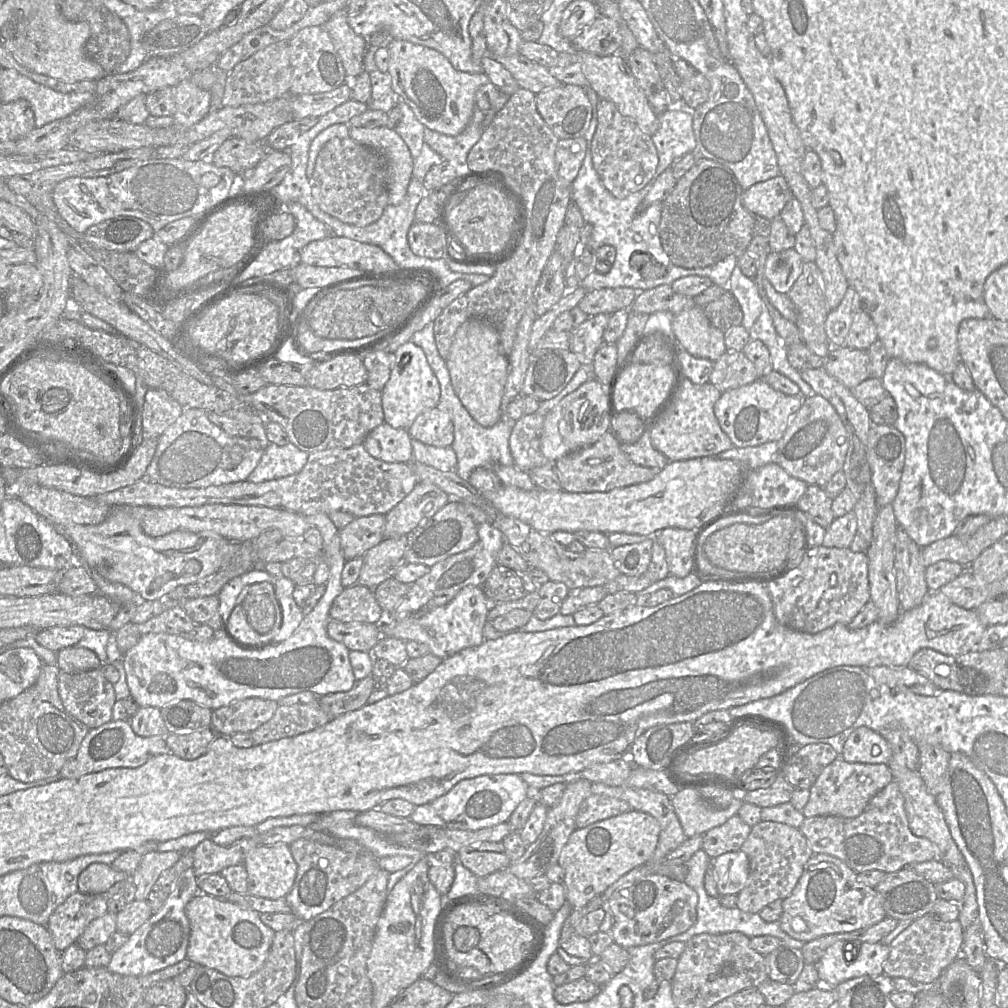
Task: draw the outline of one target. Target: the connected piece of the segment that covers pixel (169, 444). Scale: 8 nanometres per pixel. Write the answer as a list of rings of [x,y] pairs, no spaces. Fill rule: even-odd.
[[[184,408],[182,415],[158,438],[156,453],[143,479],[174,488],[203,488],[246,481],[263,452],[239,445],[208,419],[205,410]]]

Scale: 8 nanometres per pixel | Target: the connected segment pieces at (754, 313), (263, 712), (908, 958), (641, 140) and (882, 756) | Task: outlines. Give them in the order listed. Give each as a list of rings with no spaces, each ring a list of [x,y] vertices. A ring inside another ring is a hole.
[[[736,265],[731,274],[726,291],[737,299],[742,313],[742,326],[749,330],[764,310],[764,303],[758,292],[754,279],[746,277]]]
[[[258,697],[232,702],[212,711],[211,728],[217,736],[231,737],[236,733],[252,733],[269,721],[278,708],[278,702]]]
[[[933,913],[926,914],[911,922],[889,945],[889,956],[883,964],[883,974],[890,978],[904,977],[932,985],[961,955],[963,929],[957,920],[945,922]]]
[[[602,98],[598,101],[598,124],[591,151],[595,170],[605,187],[619,199],[644,188],[653,178],[659,163],[652,138],[632,119],[623,116],[613,102]]]
[[[861,726],[855,729],[844,744],[841,759],[848,763],[887,764],[892,750],[886,739],[876,731]]]

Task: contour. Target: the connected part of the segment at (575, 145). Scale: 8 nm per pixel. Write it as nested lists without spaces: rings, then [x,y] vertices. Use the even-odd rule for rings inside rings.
[[[584,137],[559,140],[555,151],[555,162],[561,178],[572,183],[586,154],[586,139]]]

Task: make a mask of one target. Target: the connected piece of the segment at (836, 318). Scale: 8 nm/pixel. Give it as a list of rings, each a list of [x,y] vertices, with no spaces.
[[[849,286],[837,308],[827,314],[825,332],[832,346],[845,346],[854,316],[862,309],[860,296]]]

